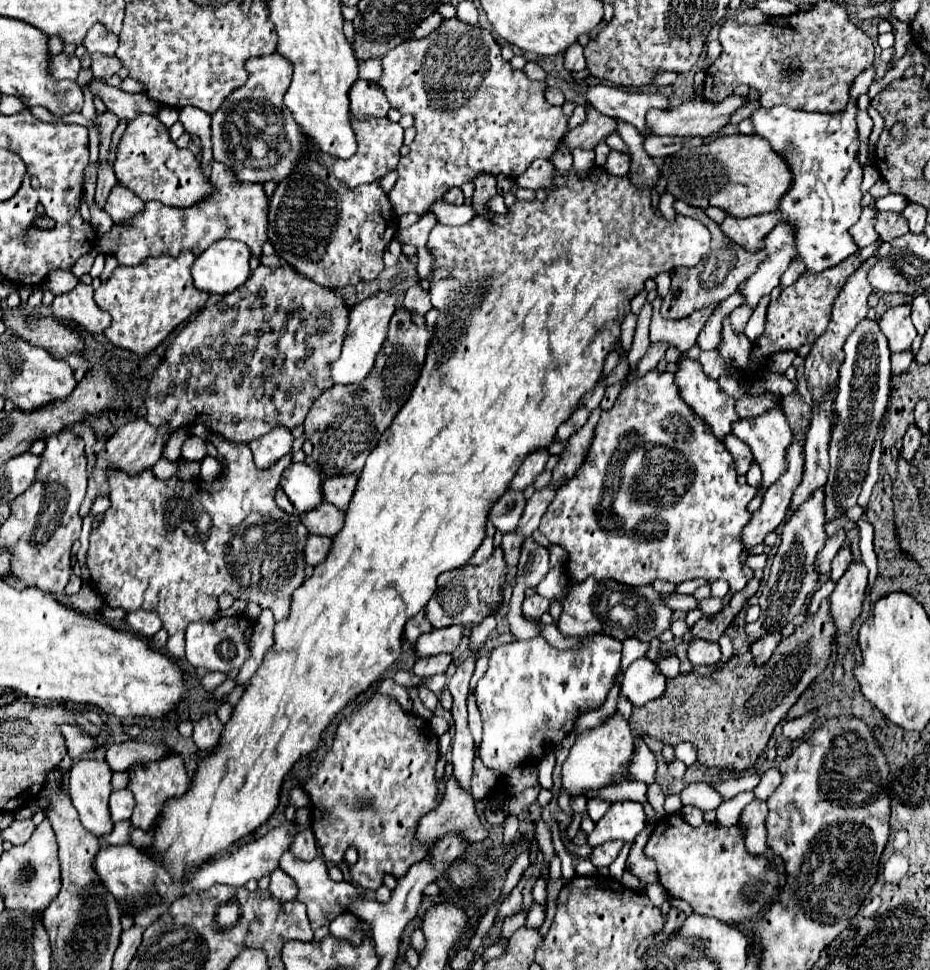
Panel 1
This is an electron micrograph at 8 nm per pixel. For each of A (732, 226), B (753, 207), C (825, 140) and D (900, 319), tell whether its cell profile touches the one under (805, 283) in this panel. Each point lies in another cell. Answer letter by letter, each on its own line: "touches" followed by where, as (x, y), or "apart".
A: apart
B: apart
C: touches (832, 266)
D: apart

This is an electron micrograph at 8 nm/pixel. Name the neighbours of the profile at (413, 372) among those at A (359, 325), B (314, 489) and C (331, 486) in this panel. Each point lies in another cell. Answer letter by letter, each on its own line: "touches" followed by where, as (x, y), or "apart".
A: touches (375, 357)
B: touches (316, 466)
C: touches (342, 475)

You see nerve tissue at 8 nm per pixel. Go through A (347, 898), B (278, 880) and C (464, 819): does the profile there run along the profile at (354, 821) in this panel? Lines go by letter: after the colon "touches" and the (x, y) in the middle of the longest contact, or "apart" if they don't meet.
A: touches (359, 887)
B: apart
C: touches (421, 817)

